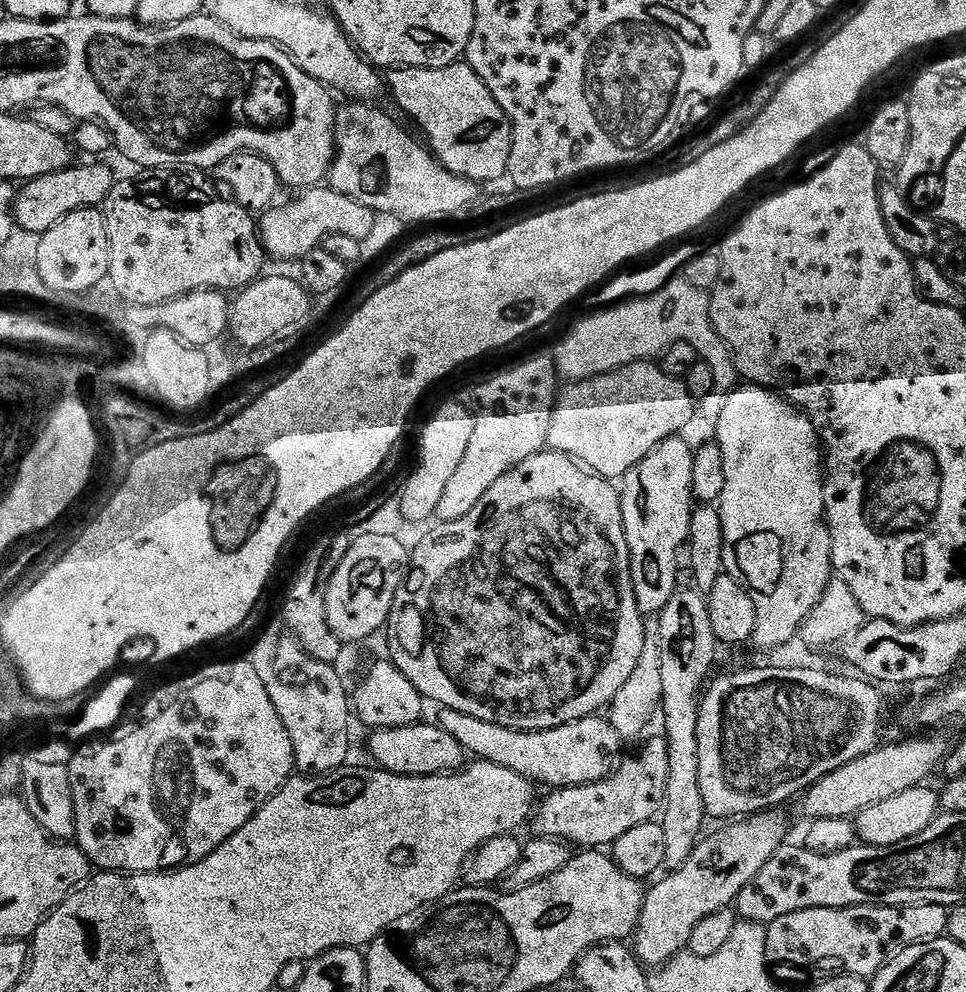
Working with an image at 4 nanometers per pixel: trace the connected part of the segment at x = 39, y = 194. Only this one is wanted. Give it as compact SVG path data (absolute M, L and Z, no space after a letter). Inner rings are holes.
M104 162L77 163L54 174L27 181L17 191L16 200L12 203L12 219L15 227L22 231L43 234L51 230L66 214L77 212L80 208L100 208L107 200L110 190L116 185L118 176ZM80 164L80 165L79 165ZM24 188L24 189L23 189Z

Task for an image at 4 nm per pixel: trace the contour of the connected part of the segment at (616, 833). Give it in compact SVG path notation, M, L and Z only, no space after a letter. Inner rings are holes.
M663 735L656 737L641 750L637 756L621 759L618 770L604 780L593 784L583 784L581 788L557 788L549 791L548 797L539 801L534 812L534 825L536 832L541 836L552 836L556 840L562 840L580 850L600 850L610 846L626 830L634 830L634 826L653 823L661 815L666 798L666 778L670 778L670 754L668 753L668 741Z

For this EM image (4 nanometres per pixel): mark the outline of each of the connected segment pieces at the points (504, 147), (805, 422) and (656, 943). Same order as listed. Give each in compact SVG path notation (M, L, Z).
M457 62L441 68L397 68L387 73L386 88L387 91L388 88L392 91L397 106L420 127L419 135L426 141L437 162L450 170L450 174L458 174L474 181L478 186L484 186L491 180L503 181L507 177L512 123L506 118L502 106L494 102L494 94L486 90L486 82L482 82L482 78L474 74L467 62Z
M737 386L723 397L722 418L718 418L718 434L714 443L720 449L720 462L724 469L724 488L720 492L718 501L720 517L722 518L722 534L724 535L724 570L726 575L734 578L734 582L738 582L738 586L742 586L742 590L746 590L746 594L750 594L750 599L754 601L756 625L751 643L757 644L760 648L780 648L783 644L790 643L792 639L797 639L805 618L811 614L812 609L818 606L818 602L824 597L824 592L828 589L834 576L832 571L832 539L824 514L824 481L822 479L820 438L816 434L816 428L812 421L799 408L789 404L783 396L766 388Z
M776 810L757 812L725 823L728 825L717 832L708 832L684 865L669 871L665 880L657 879L657 884L647 889L634 943L641 964L659 966L673 956L679 956L687 949L690 934L694 934L694 926L698 926L702 918L736 901L742 886L746 886L746 882L774 858L778 849L784 847L788 824L780 814Z

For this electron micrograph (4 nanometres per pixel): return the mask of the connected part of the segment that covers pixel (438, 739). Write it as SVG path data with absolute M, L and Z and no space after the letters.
M421 722L401 728L382 728L373 731L369 735L372 737L368 740L368 752L372 755L371 763L375 767L384 769L385 772L393 772L399 776L439 776L465 767L466 753L464 749L458 746L458 742L454 738L450 738L450 734L446 734L446 730L440 728L439 723L428 723Z

